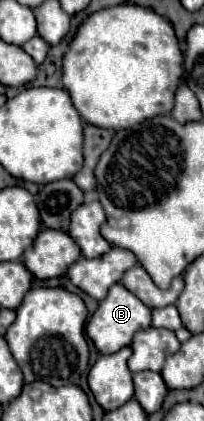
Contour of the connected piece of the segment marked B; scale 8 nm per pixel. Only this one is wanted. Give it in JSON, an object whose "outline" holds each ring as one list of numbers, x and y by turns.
{"outline":[[116,283,110,287,108,295,100,301,96,313,88,319,86,323,86,335,94,341,96,349,102,353,102,355,108,355,108,353,116,353,118,349,122,349,124,345,130,345,132,343,132,337,138,329,146,329,150,327,152,323,152,313,150,313,150,307,146,307,134,293,130,293,122,283]]}

